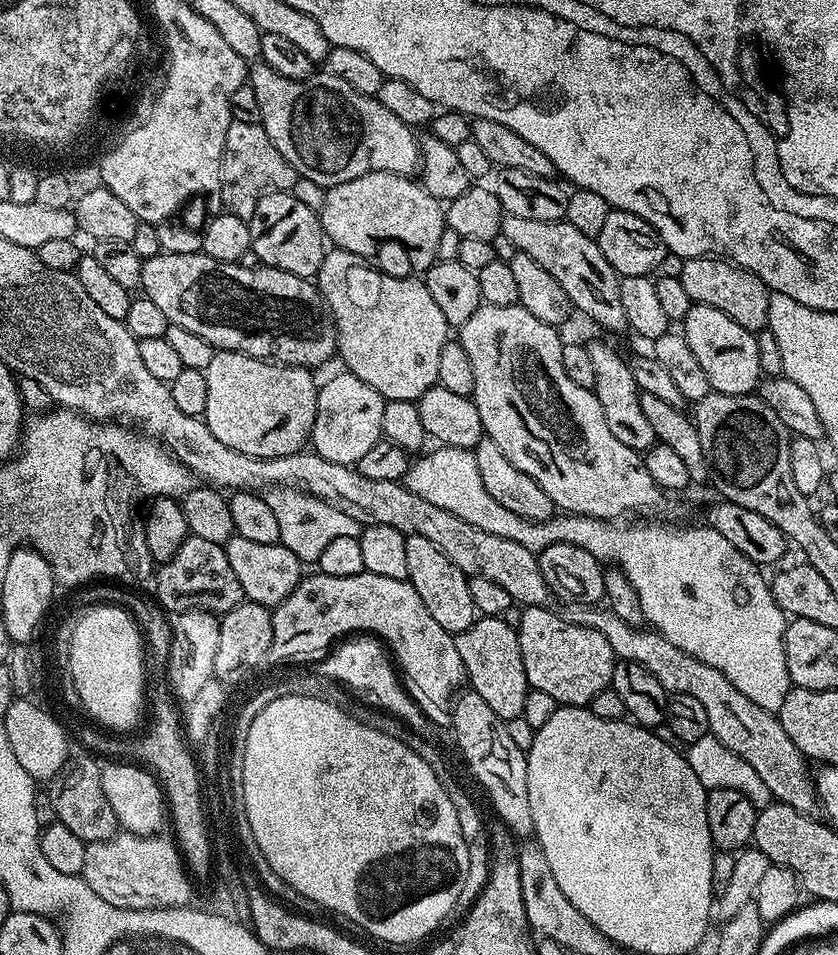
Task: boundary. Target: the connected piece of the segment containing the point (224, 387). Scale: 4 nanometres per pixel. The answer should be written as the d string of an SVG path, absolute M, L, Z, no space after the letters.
M217 350L203 374L206 378L206 410L202 419L210 434L214 434L222 446L230 446L230 450L238 450L247 456L269 460L294 454L309 443L318 391L318 380L312 377L315 375L309 369L295 368L292 364L273 362L271 359L259 360L247 356L245 352Z

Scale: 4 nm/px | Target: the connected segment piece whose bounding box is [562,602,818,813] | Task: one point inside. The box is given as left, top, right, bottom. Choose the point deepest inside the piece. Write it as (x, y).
(750, 732)

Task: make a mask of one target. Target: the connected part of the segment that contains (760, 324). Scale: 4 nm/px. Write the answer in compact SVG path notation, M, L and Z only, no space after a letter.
M699 256L685 260L682 266L680 281L686 294L690 294L693 304L714 306L714 310L722 310L729 318L734 318L738 326L746 326L746 330L759 333L768 327L767 286L753 272L747 272L737 264L714 256Z

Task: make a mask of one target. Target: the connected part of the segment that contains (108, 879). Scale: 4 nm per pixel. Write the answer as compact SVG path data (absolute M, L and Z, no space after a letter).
M121 831L102 842L86 844L86 866L82 873L84 880L110 906L126 910L150 910L151 908L182 908L189 903L192 896L192 884L180 849L171 839L163 840L163 835L136 836L133 832Z

